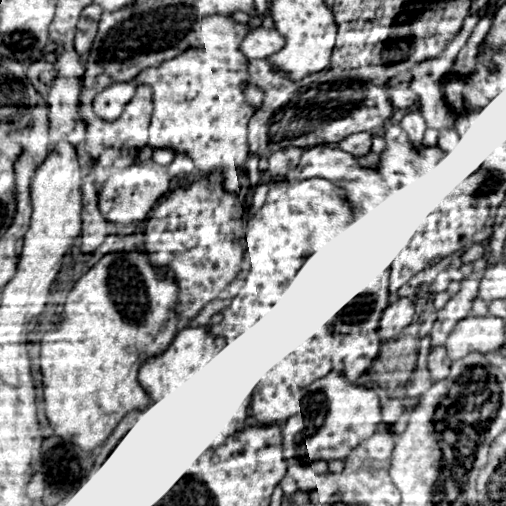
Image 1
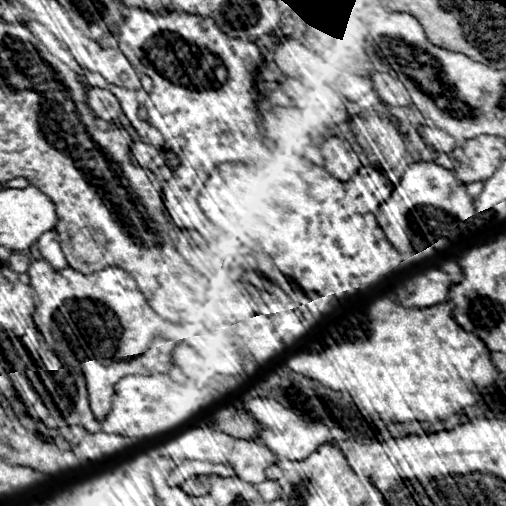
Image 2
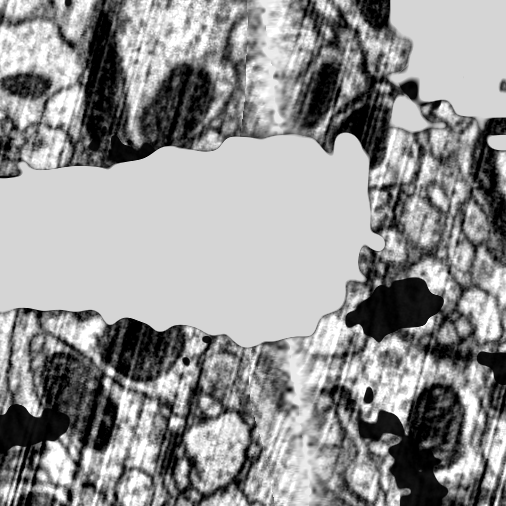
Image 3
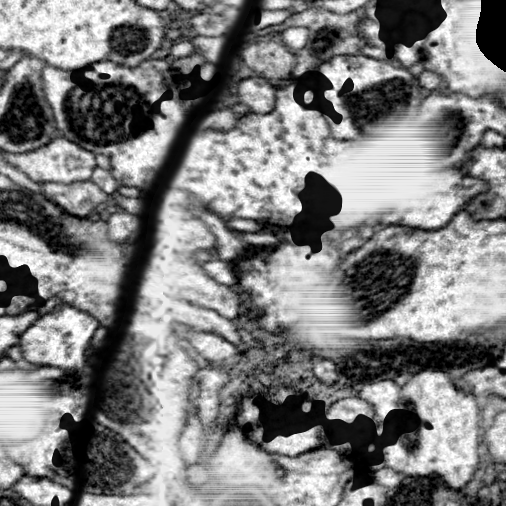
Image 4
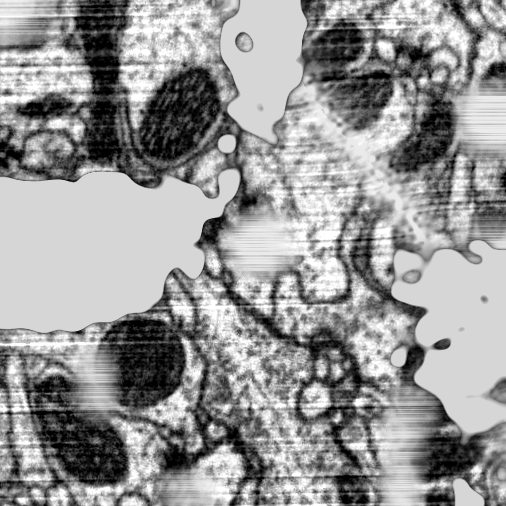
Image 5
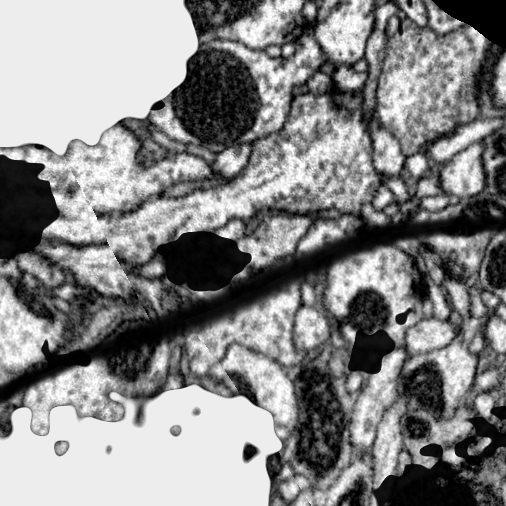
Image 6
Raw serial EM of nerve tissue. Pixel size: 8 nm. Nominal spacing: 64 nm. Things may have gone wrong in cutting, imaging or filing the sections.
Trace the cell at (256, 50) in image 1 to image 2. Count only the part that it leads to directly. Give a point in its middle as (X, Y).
(49, 247)

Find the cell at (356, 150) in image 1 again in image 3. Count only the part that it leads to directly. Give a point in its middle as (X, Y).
(325, 429)

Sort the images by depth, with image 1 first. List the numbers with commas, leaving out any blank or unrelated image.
1, 2, 3, 4, 5, 6

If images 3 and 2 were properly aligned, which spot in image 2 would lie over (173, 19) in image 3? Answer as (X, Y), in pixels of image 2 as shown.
(418, 367)

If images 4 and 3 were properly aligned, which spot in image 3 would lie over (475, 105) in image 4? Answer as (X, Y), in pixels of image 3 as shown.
(354, 41)

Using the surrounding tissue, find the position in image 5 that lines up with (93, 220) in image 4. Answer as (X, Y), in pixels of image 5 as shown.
(331, 425)

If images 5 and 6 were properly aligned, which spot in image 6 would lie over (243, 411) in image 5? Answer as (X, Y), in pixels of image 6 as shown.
(331, 114)

